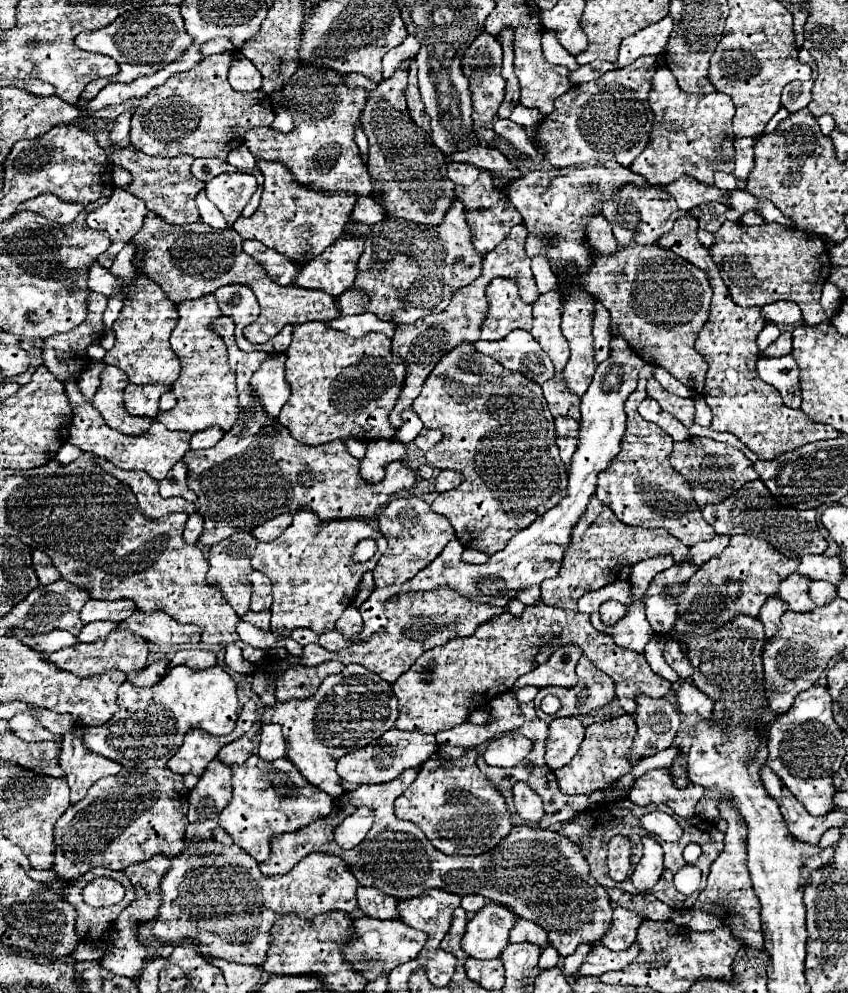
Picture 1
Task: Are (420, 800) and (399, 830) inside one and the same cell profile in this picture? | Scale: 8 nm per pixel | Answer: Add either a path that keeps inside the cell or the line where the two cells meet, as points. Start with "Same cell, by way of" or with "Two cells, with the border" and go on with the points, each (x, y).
Two cells, with the border (418, 768), (417, 778), (404, 793), (401, 793), (395, 799), (395, 815), (399, 819), (415, 823), (427, 836), (427, 839), (431, 841), (435, 849)

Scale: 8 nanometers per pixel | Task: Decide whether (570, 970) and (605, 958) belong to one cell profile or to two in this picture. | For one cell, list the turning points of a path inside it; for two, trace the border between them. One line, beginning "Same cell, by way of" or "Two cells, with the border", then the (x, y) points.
Two cells, with the border (578, 976), (579, 969), (581, 968), (581, 965), (584, 963), (584, 960), (587, 960), (587, 955), (591, 952), (592, 946)

